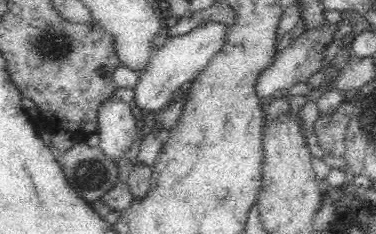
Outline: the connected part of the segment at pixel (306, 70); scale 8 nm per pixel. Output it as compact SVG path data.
M327 23L319 29L311 29L303 32L300 37L292 41L286 49L279 54L272 65L269 65L255 81L255 94L266 103L274 99L275 93L287 91L292 85L307 81L313 74L320 73L323 66L323 53L325 45L333 39L333 26Z

